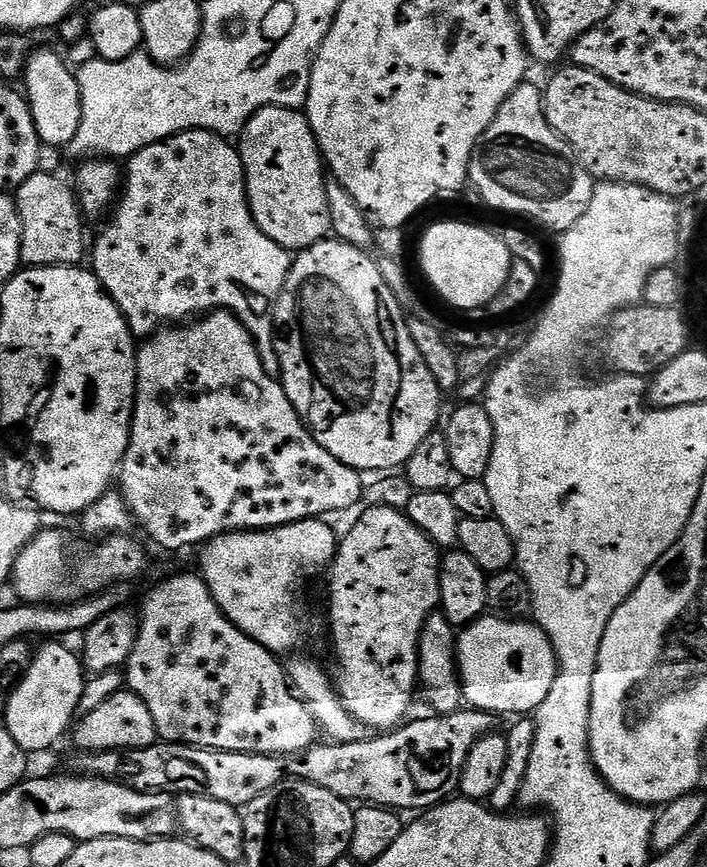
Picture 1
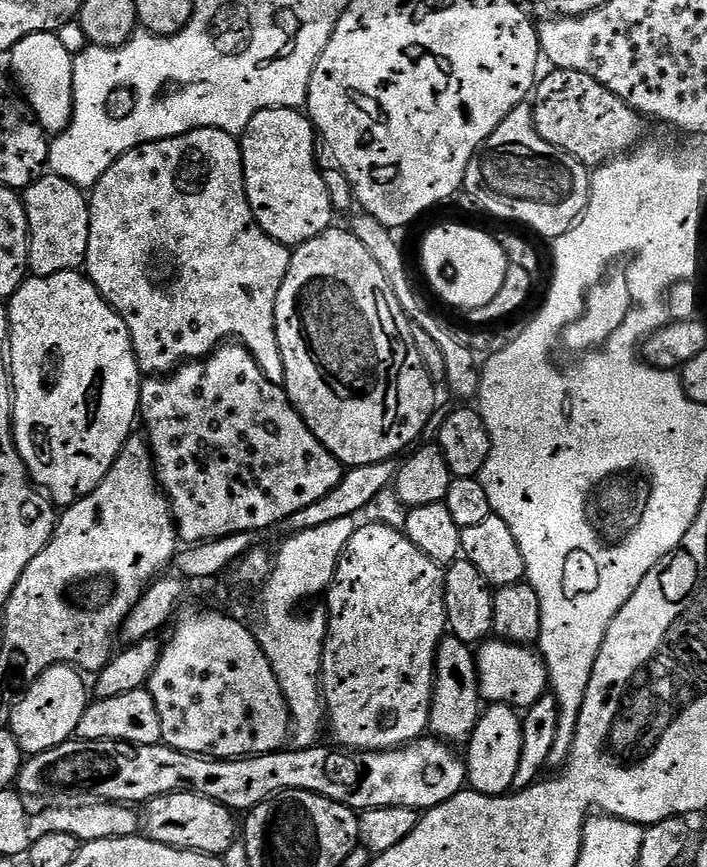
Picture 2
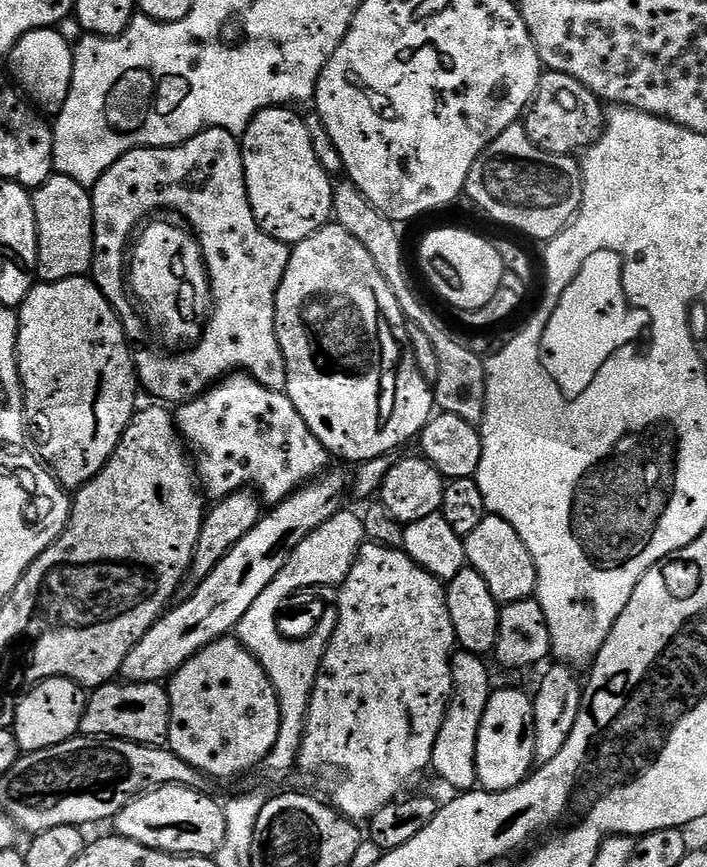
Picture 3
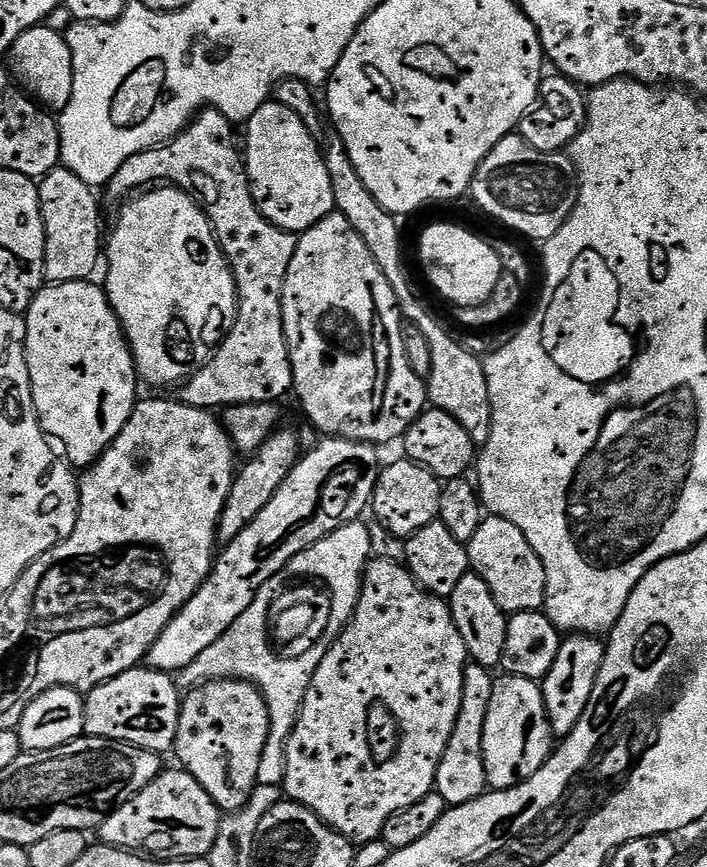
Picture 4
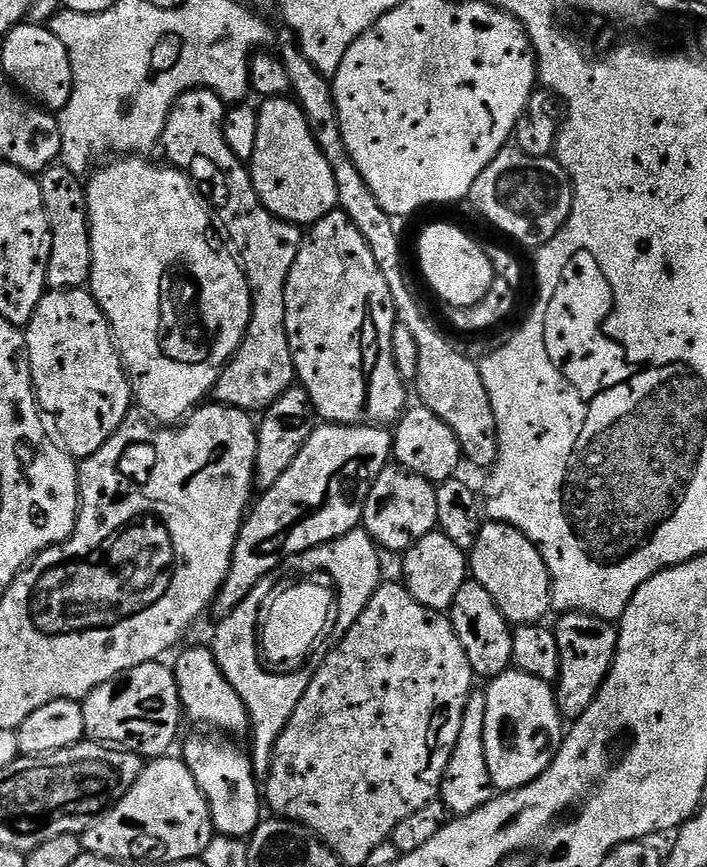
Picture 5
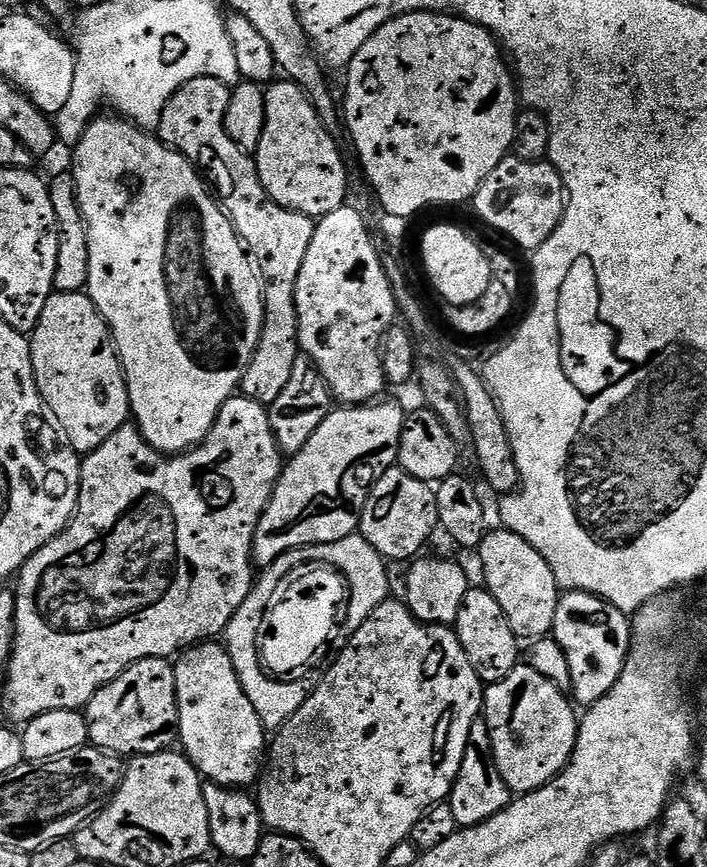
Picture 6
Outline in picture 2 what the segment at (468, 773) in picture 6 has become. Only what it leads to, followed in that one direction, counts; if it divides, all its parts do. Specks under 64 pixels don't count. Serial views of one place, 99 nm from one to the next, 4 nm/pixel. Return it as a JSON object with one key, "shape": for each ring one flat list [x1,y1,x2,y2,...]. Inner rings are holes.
{"shape":[[445,634,436,651,436,673,432,683,432,701,428,732,449,746,467,745,476,723,480,720,482,697,480,679,476,674,476,652,466,642]]}

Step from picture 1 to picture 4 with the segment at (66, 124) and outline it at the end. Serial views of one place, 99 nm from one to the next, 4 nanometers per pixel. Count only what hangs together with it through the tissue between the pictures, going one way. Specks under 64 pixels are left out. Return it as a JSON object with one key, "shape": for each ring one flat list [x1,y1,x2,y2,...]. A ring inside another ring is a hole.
{"shape":[[48,27,26,30,12,43,10,72,27,89,33,100,43,105,45,109,59,114,70,102,70,94,74,90,74,66,67,39]]}

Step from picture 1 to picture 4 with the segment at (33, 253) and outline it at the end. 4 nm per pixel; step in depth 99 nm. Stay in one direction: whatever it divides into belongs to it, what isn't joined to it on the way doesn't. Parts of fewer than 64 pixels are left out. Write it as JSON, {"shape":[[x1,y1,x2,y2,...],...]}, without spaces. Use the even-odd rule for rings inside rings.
{"shape":[[63,166,50,170,39,181,40,209,44,223,46,250,44,251,44,282,45,285,65,284,79,280,92,280,95,277,96,263,102,260,102,232,100,236,100,204,96,201,97,193,82,182,78,174,74,174]]}

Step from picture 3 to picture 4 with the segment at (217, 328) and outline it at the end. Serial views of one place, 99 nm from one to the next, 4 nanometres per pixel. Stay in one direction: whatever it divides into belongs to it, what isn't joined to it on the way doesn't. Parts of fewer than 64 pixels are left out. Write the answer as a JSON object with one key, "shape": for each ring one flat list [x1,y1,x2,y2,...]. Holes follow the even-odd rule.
{"shape":[[217,108,203,109,180,135,167,144,148,152,126,158,106,185,106,193,112,200,123,201,129,194,151,189,153,186,175,186,188,193,208,216,216,241,232,269,236,279,236,321,224,341,220,343,210,362,203,364,194,375,179,385,178,399,182,404,209,410,227,410,240,404,276,404,284,395,293,391,292,367,286,346,286,334,282,322,282,290,286,282,286,270,290,270,290,258,294,258,297,233,274,226,258,210,248,183,248,170,241,153,232,145,234,125]]}

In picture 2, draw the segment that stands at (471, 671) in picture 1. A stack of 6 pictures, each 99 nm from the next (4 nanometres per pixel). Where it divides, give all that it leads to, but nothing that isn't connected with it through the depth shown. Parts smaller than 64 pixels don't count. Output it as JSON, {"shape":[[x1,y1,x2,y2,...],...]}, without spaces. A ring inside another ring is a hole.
{"shape":[[499,638,479,645,476,652,476,674,480,679,481,697,489,705,506,704,517,710,529,708,550,688,548,670,539,651,523,644,508,644]]}

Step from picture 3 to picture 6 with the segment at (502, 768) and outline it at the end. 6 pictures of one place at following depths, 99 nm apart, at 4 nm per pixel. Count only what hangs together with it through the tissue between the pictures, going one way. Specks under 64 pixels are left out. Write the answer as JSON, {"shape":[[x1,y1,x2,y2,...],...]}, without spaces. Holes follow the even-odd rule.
{"shape":[[518,666,506,678,485,687,482,718,488,723,488,736,492,740,496,768,513,793,523,794,538,790,542,785,550,783,568,765,576,745,578,727,578,716,572,713,571,707,573,705,569,697,560,692,554,682,542,678,538,670,527,666]]}

